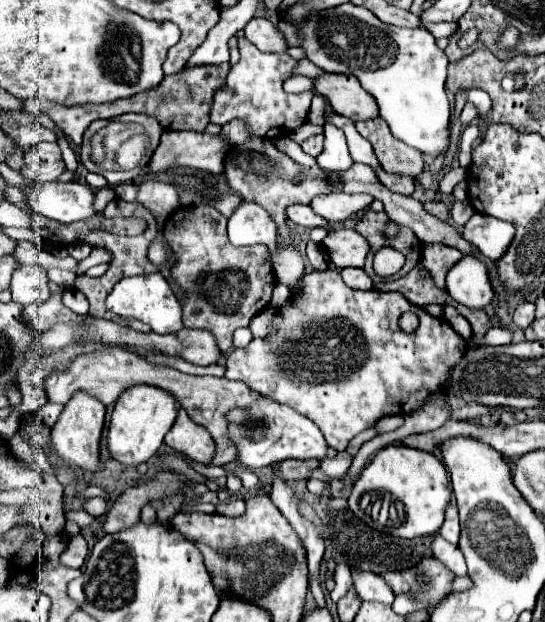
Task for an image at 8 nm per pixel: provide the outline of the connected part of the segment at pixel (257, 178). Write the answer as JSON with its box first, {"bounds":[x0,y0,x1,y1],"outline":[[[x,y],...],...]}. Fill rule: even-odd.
{"bounds":[223,137,341,239],"outline":[[[249,137],[245,143],[241,145],[233,145],[223,159],[223,175],[227,185],[245,201],[255,201],[259,203],[275,221],[277,225],[277,235],[281,239],[295,239],[293,229],[287,223],[287,215],[285,209],[293,203],[303,203],[307,205],[315,195],[319,193],[331,193],[331,191],[339,191],[341,185],[335,181],[323,181],[323,179],[309,179],[307,175],[303,175],[303,171],[299,169],[299,165],[295,161],[291,161],[285,153],[281,153],[271,139],[263,139],[263,137]]]}

